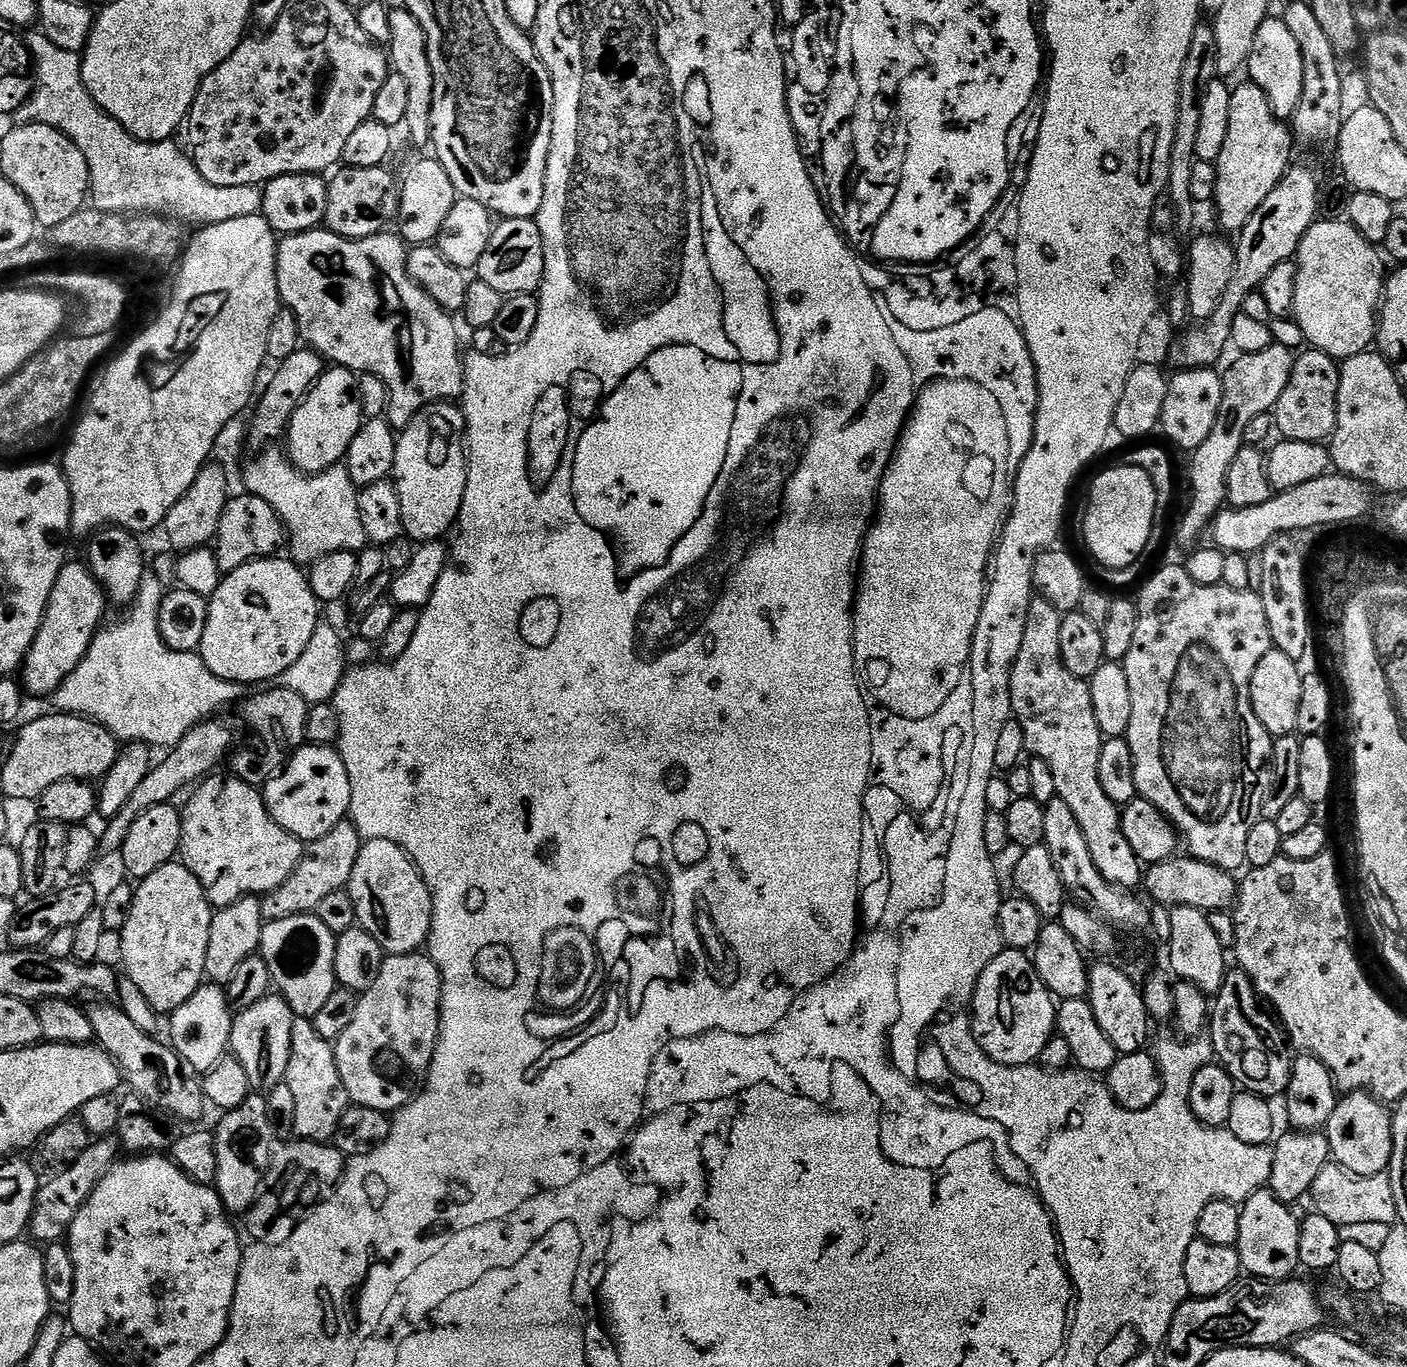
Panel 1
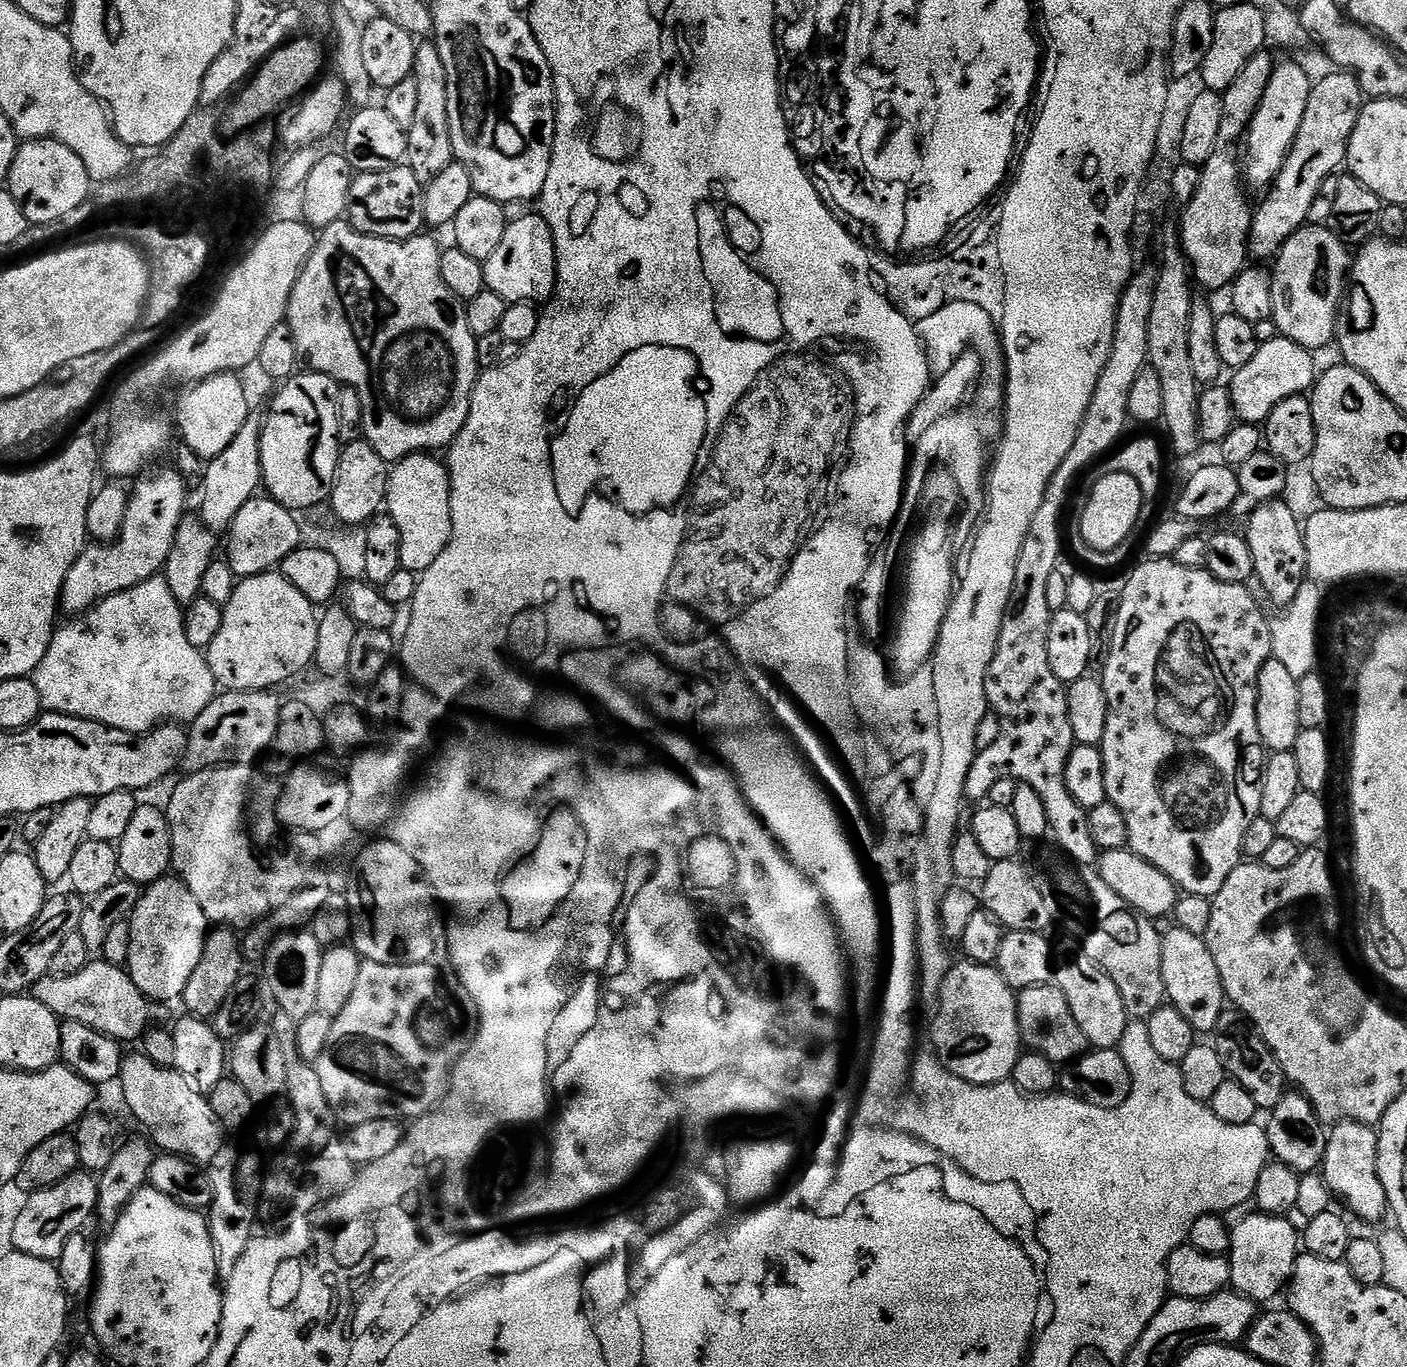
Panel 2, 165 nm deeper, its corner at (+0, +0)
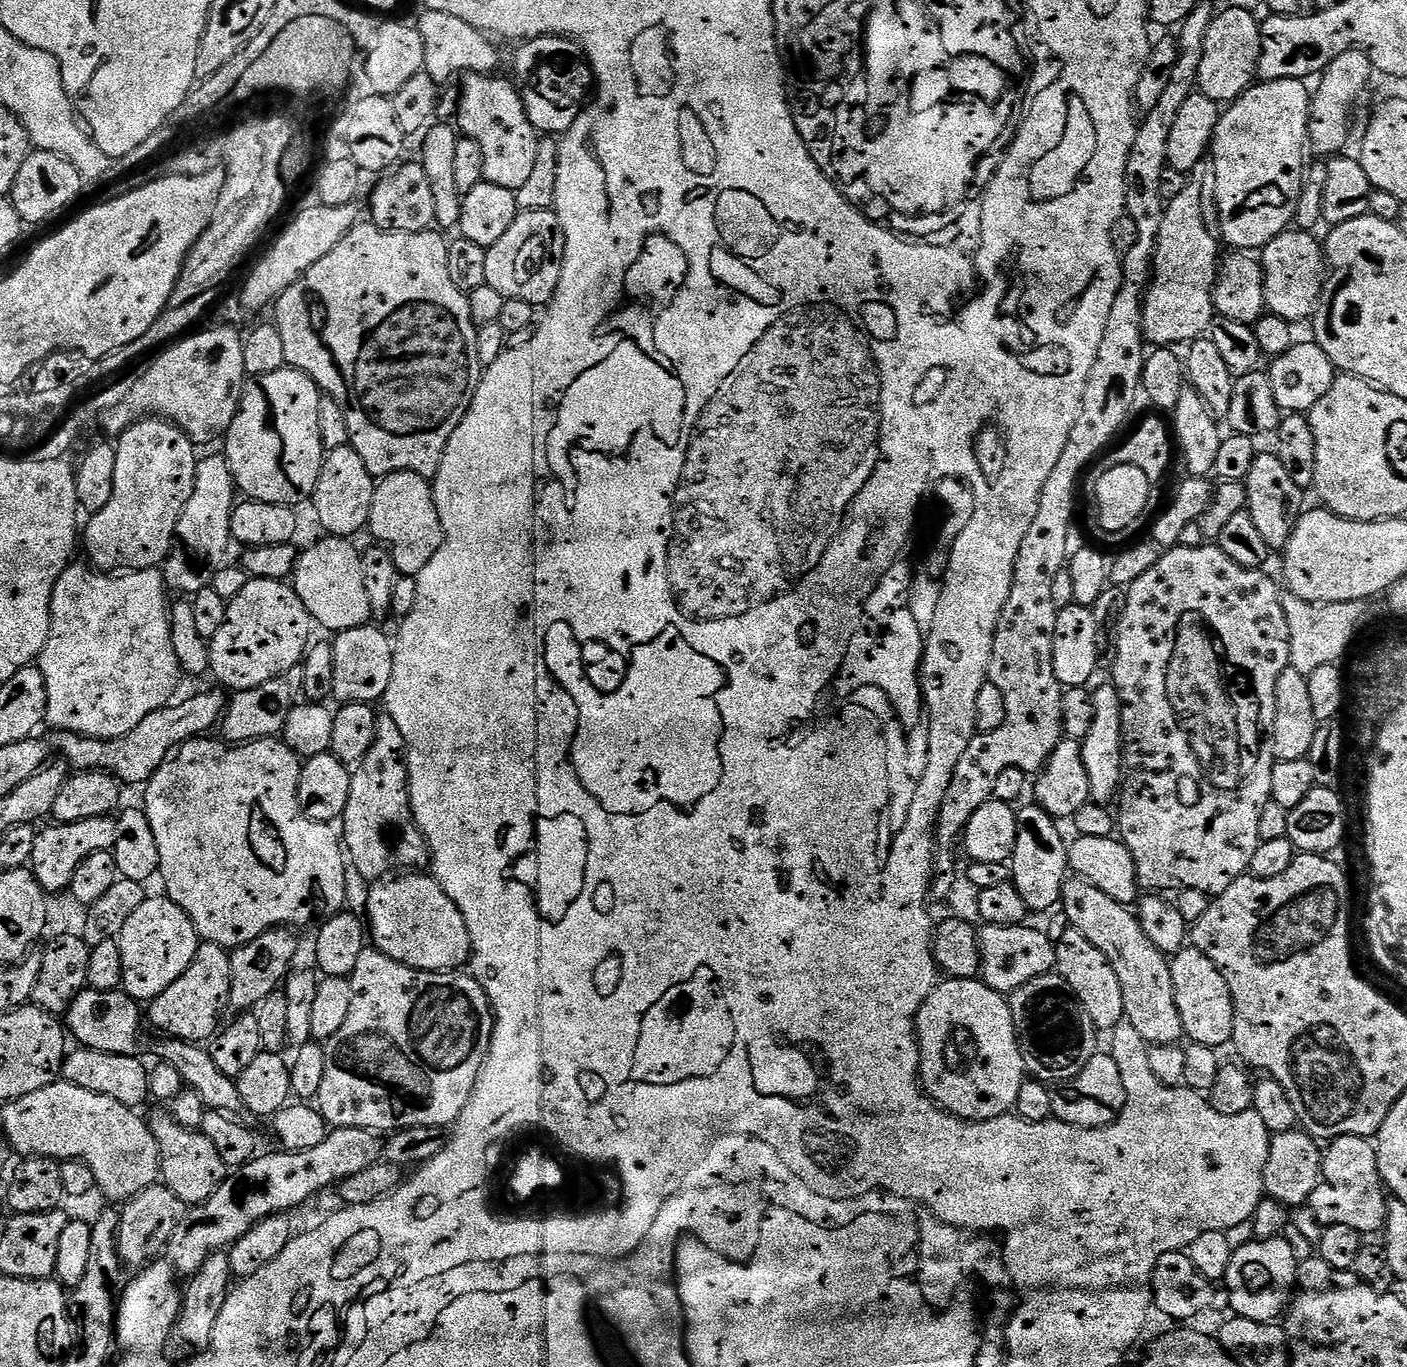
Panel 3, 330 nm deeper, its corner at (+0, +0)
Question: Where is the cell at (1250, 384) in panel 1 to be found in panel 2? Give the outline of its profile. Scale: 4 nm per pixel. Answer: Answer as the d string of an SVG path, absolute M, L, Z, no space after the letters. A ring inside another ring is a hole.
M1281 336L1261 343L1250 362L1231 373L1230 389L1239 419L1257 426L1263 425L1278 402L1307 393L1318 379L1318 367L1312 356L1309 349Z

